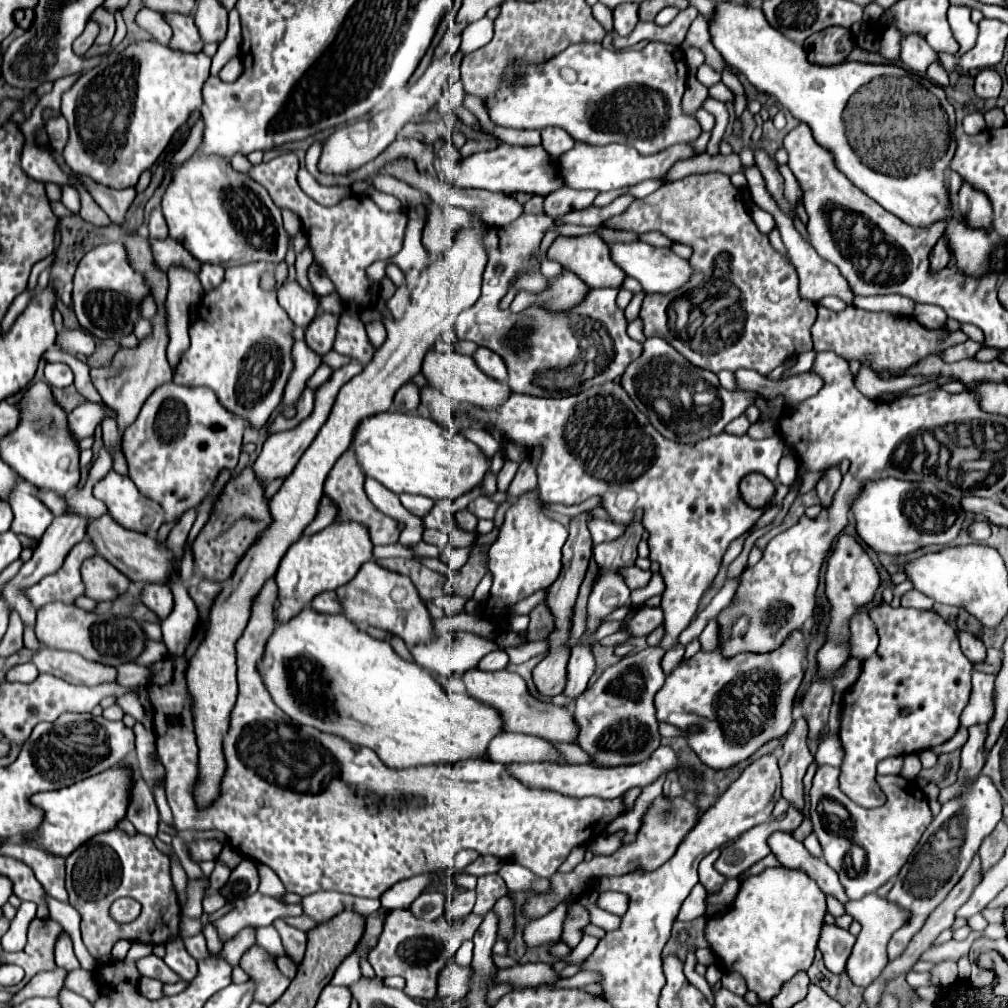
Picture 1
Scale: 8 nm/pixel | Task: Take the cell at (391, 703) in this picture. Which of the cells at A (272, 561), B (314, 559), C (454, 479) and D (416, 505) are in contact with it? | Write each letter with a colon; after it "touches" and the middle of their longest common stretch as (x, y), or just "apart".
A: apart
B: touches (294, 616)
C: apart
D: apart

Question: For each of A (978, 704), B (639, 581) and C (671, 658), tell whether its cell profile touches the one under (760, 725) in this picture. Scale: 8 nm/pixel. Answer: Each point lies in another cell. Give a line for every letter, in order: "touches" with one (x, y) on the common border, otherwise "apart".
A: apart
B: apart
C: touches (674, 668)

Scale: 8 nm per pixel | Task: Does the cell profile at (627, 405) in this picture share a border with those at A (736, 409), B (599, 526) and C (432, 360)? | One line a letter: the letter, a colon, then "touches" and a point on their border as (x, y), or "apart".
A: touches (642, 411)
B: touches (616, 522)
C: touches (468, 404)

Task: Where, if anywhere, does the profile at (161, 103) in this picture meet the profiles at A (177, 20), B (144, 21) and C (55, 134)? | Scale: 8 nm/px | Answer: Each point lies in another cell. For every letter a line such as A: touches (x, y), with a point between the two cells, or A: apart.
A: touches (182, 50)
B: touches (159, 42)
C: touches (67, 126)

